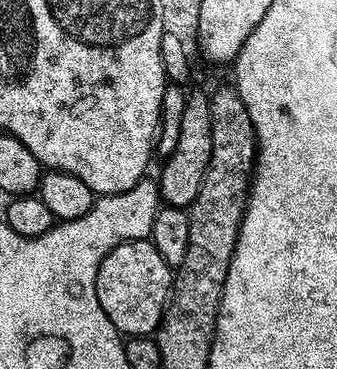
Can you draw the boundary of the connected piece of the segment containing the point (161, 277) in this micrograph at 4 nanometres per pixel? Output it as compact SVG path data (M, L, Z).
M147 237L136 238L133 242L121 240L117 246L102 260L98 268L98 280L96 291L98 292L98 304L106 316L110 316L110 324L119 330L124 336L152 336L160 326L164 315L164 307L168 305L168 299L172 292L172 279L174 277L173 267L158 256L158 248Z

